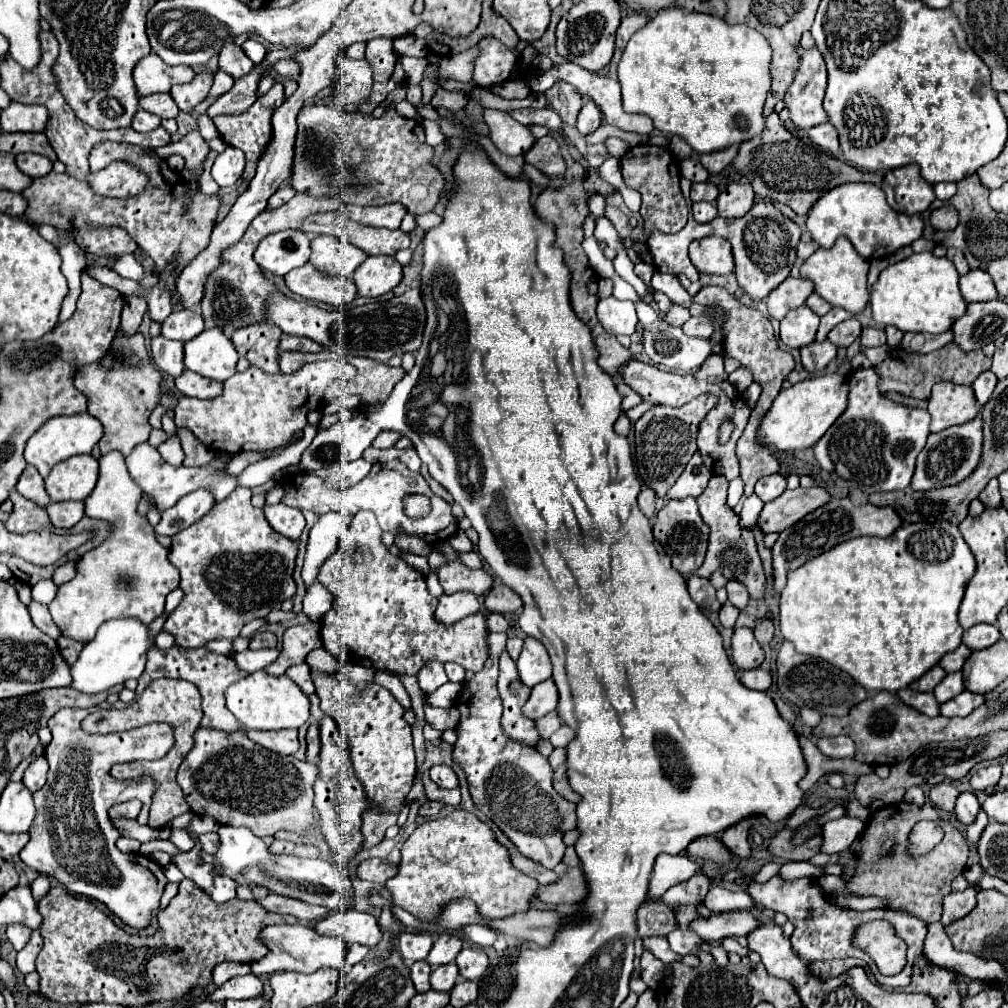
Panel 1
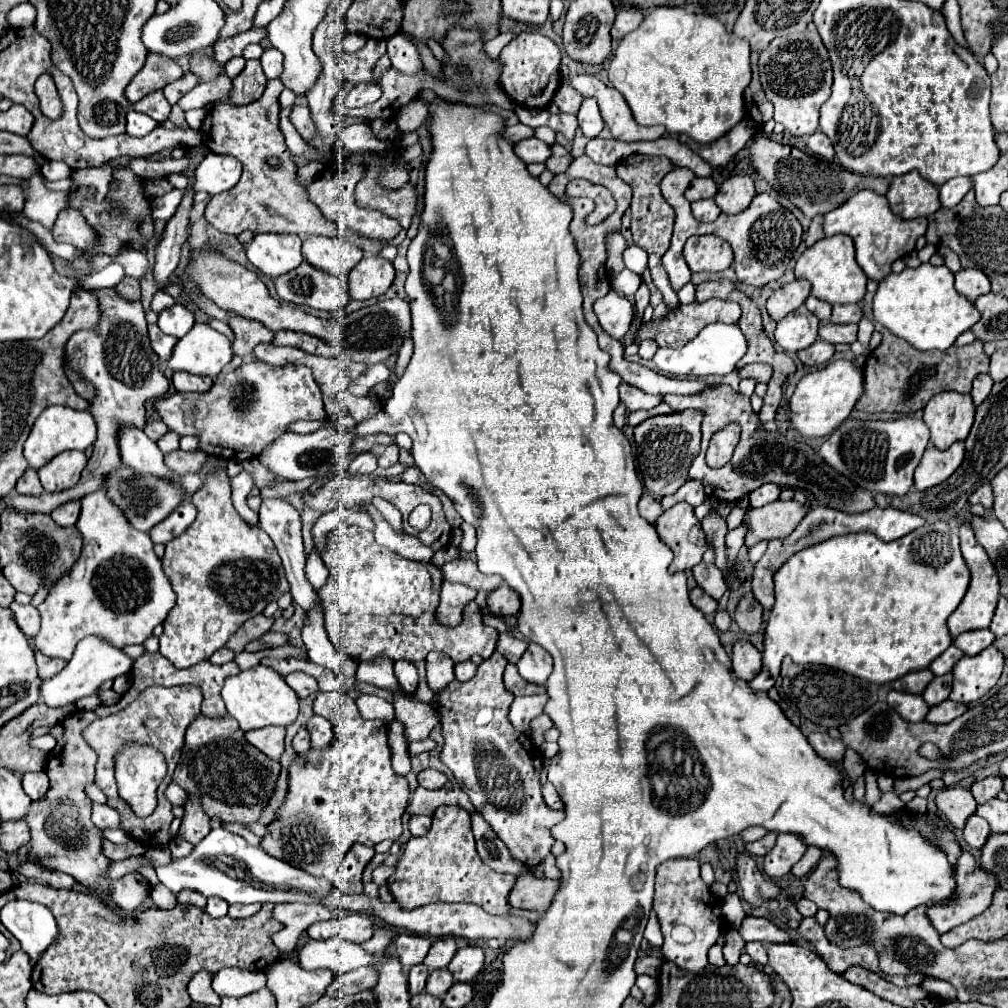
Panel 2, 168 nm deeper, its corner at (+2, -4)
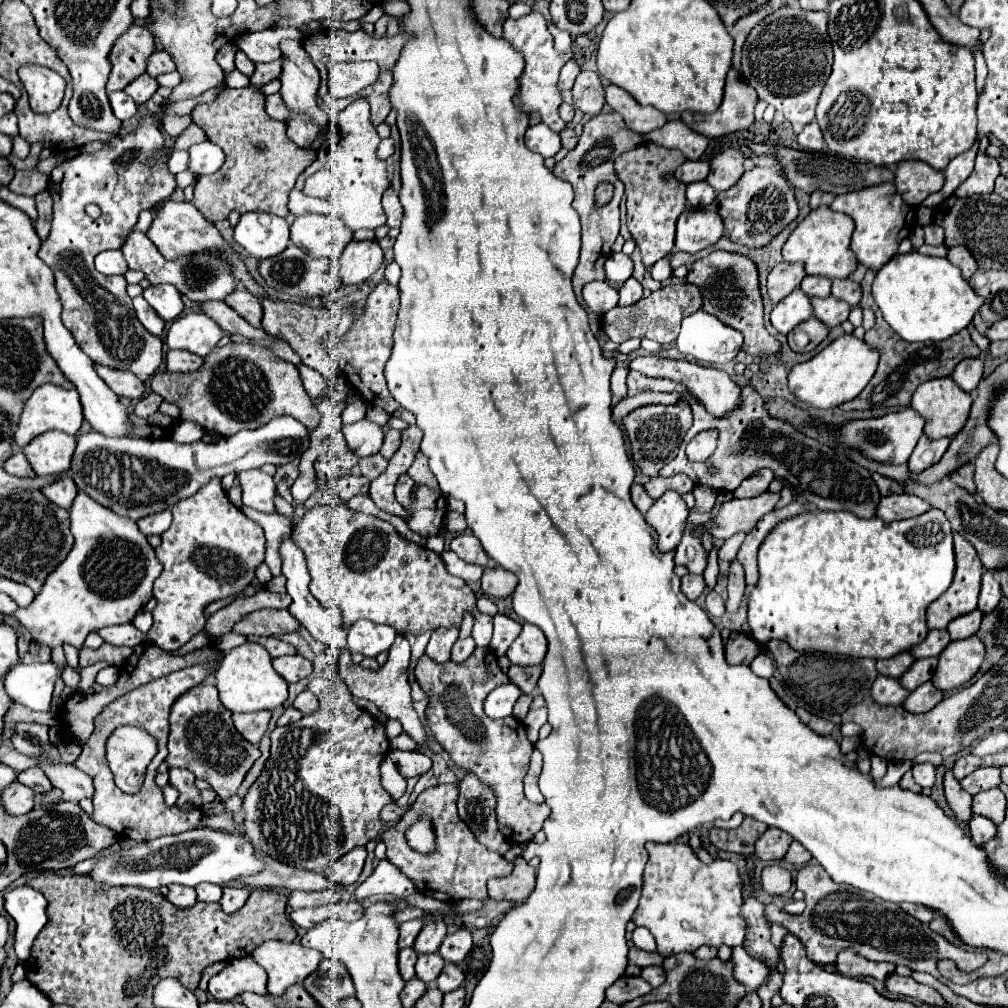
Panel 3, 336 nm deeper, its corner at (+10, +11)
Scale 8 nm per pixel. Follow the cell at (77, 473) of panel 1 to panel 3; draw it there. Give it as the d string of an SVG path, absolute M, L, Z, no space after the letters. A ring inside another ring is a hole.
M51 430L31 440L29 446L25 448L25 456L37 476L47 476L69 468L75 446L77 446L75 436Z

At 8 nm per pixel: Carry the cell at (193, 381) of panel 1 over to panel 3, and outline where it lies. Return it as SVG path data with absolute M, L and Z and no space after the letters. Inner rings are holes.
M169 350L165 362L169 372L193 372L193 370L199 370L199 366L203 364L203 358L185 350Z

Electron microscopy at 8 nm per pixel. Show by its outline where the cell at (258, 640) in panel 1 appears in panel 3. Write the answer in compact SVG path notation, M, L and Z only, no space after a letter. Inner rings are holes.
M257 610L237 622L233 626L233 632L243 636L275 636L295 632L297 628L299 624L289 614L289 610Z

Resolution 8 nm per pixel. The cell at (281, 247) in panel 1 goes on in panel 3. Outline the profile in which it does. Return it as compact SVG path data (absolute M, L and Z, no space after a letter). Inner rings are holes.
M247 212L235 226L235 242L257 260L273 258L289 246L289 224L275 214Z

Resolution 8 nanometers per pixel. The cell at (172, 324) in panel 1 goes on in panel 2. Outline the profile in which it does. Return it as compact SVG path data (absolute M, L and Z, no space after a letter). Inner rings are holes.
M175 303L173 307L165 309L159 313L159 321L157 321L159 329L167 335L173 335L177 339L181 339L183 335L187 335L191 331L191 327L195 325L195 317L193 313L181 305L181 303Z

